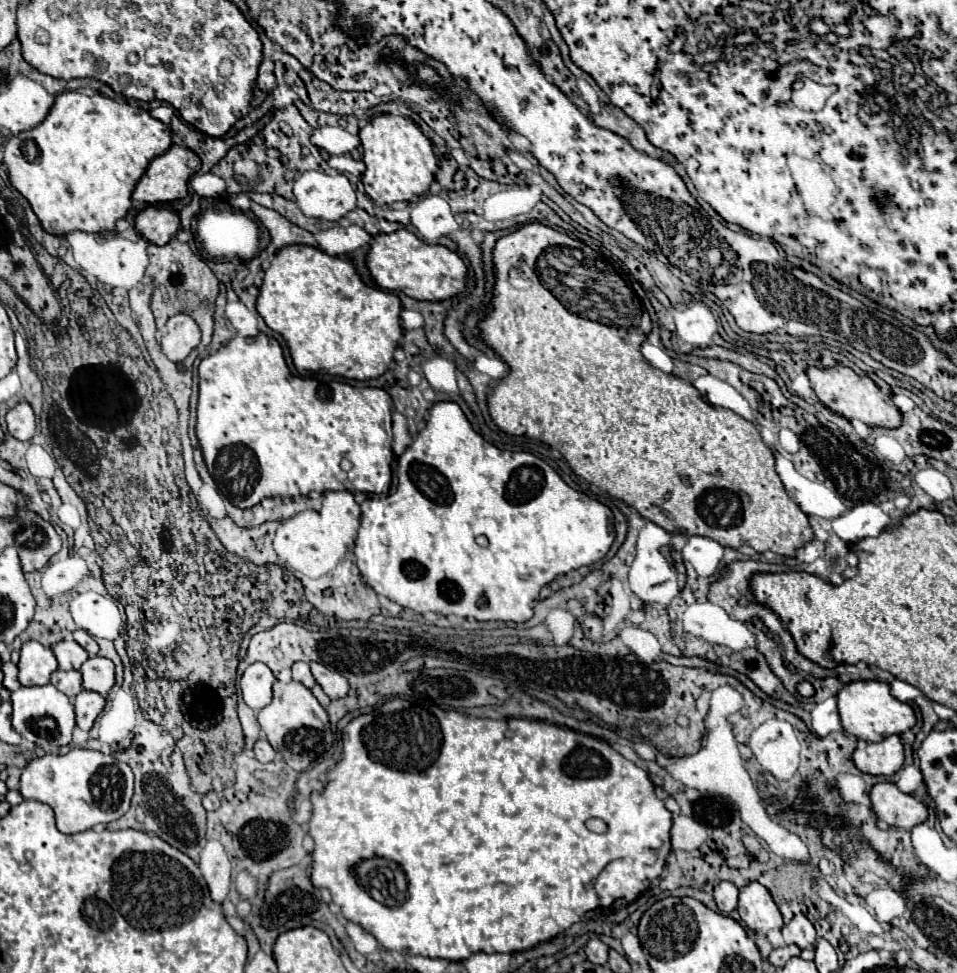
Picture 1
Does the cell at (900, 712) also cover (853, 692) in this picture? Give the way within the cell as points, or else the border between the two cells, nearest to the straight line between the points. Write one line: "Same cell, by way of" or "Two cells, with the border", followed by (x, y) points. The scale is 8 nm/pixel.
Same cell, by way of (876, 705)

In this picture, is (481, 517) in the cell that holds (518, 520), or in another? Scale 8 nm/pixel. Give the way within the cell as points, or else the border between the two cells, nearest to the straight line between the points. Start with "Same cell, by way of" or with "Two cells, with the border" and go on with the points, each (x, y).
Same cell, by way of (514, 527), (495, 510)

